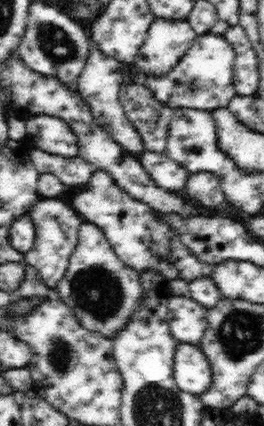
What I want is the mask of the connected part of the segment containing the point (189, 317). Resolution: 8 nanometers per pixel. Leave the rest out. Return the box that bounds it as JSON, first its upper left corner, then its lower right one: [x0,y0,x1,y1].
[168,295,208,345]

